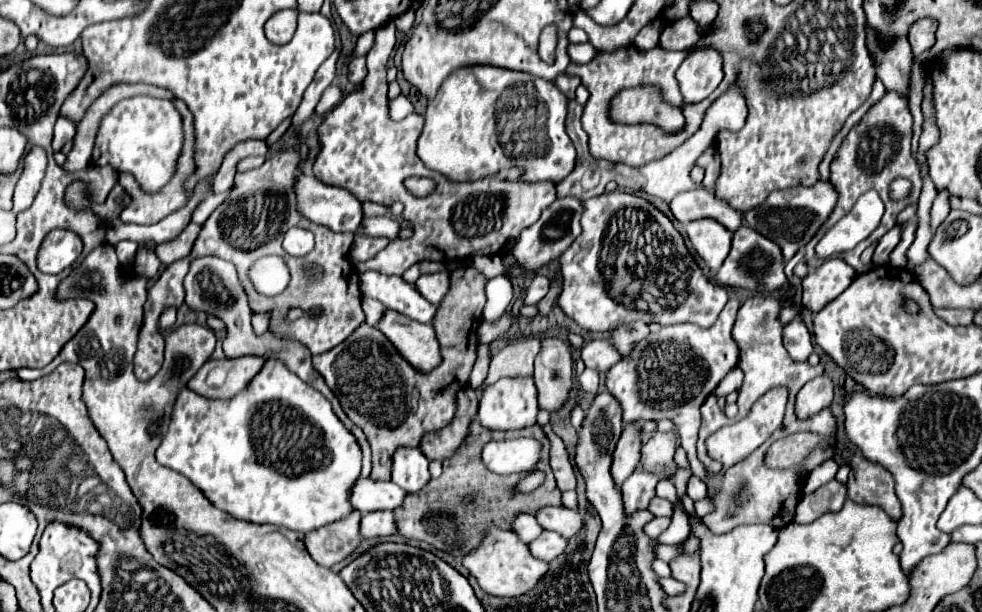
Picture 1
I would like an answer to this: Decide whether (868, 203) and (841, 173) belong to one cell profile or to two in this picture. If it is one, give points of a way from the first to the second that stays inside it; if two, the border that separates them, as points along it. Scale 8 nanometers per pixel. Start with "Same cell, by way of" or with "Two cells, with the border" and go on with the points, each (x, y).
Two cells, with the border (835, 225), (844, 215), (847, 215), (852, 210), (856, 201), (866, 191), (875, 190), (884, 202), (885, 213), (876, 231), (861, 242)

